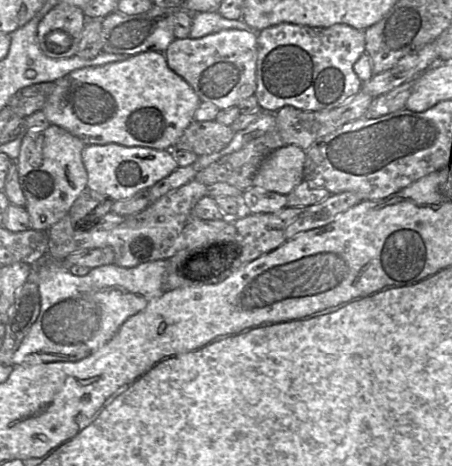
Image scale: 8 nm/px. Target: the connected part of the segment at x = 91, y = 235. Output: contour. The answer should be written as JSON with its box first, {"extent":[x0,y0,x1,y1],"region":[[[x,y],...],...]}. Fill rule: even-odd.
{"extent":[43,179,231,268],"region":[[[194,179],[168,192],[139,213],[117,215],[110,211],[89,229],[75,230],[69,241],[60,245],[50,244],[43,261],[64,261],[69,254],[79,250],[111,247],[115,253],[114,264],[130,268],[149,261],[168,259],[181,250],[206,246],[231,221],[231,218],[202,220],[193,214],[196,203],[207,194],[208,186]]]}

